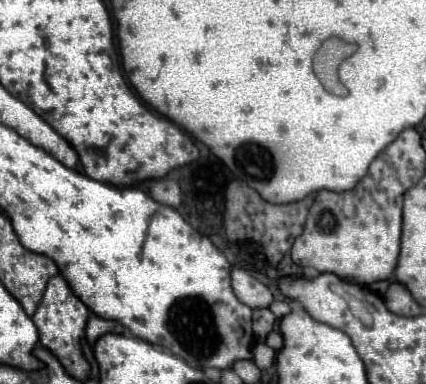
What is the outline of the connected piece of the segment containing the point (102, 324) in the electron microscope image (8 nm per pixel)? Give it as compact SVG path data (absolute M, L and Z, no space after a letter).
M91 313L89 321L87 321L85 335L87 335L87 343L95 345L95 341L101 335L105 335L105 333L119 333L119 331L121 331L121 325L117 321L107 321L107 319L101 319L95 313Z

